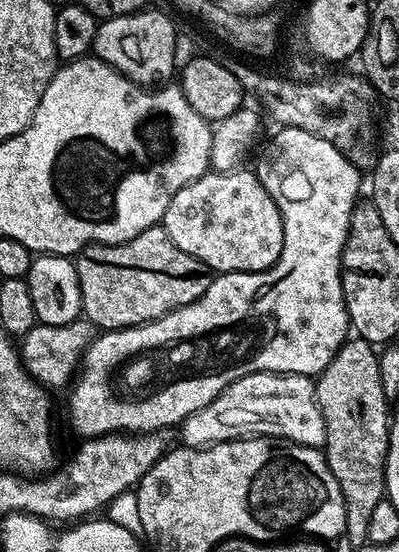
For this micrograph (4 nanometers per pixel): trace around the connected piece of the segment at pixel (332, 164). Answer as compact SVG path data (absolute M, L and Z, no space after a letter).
M281 127L278 135L273 139L273 147L269 147L261 155L261 160L255 166L257 180L271 193L279 213L285 220L285 240L283 241L283 253L279 261L270 267L268 271L227 271L218 274L213 284L191 305L180 307L162 319L154 319L151 323L142 323L140 327L124 327L121 331L106 331L94 338L85 358L82 359L79 374L72 384L73 392L69 395L69 423L73 431L85 439L95 439L98 435L110 433L161 433L164 427L176 428L185 422L191 413L203 409L227 385L239 381L239 377L247 377L251 373L260 371L274 371L277 375L307 375L316 377L324 371L325 366L333 360L338 349L347 342L350 334L349 314L345 308L345 298L341 288L341 254L345 248L345 238L349 235L349 222L355 204L358 202L357 190L361 187L361 175L358 164L344 150L335 146L331 141L323 137L313 136L303 129Z

